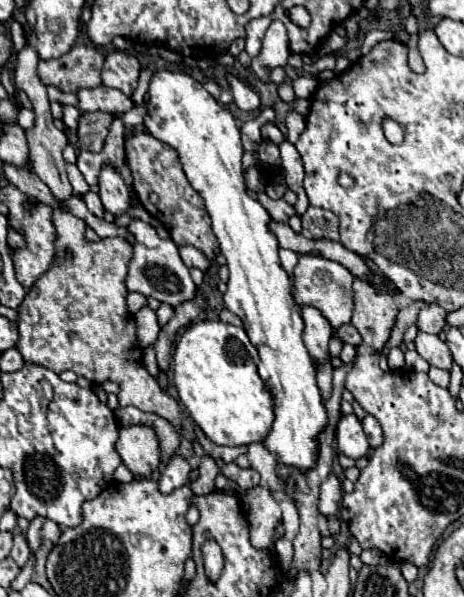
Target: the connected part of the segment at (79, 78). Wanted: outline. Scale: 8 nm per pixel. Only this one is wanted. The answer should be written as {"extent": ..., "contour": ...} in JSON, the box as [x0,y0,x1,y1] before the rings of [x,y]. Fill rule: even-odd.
{"extent":[37,45,103,93],"contour":[[[75,45],[59,59],[39,61],[37,73],[43,85],[55,85],[63,93],[91,89],[101,85],[103,55],[89,45]]]}

